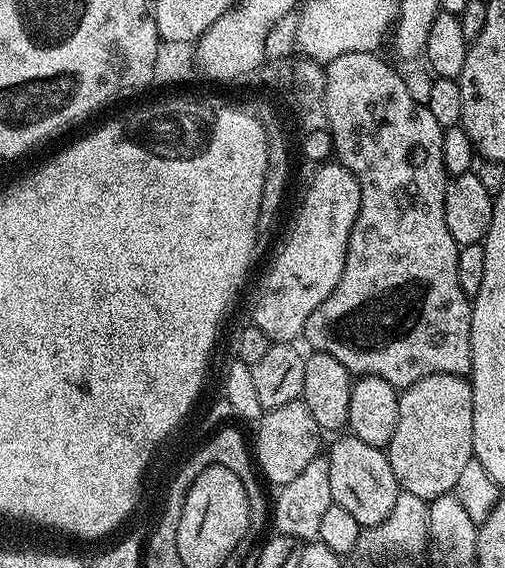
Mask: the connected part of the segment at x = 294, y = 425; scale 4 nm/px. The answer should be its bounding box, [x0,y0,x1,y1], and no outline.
[254,399,322,487]

